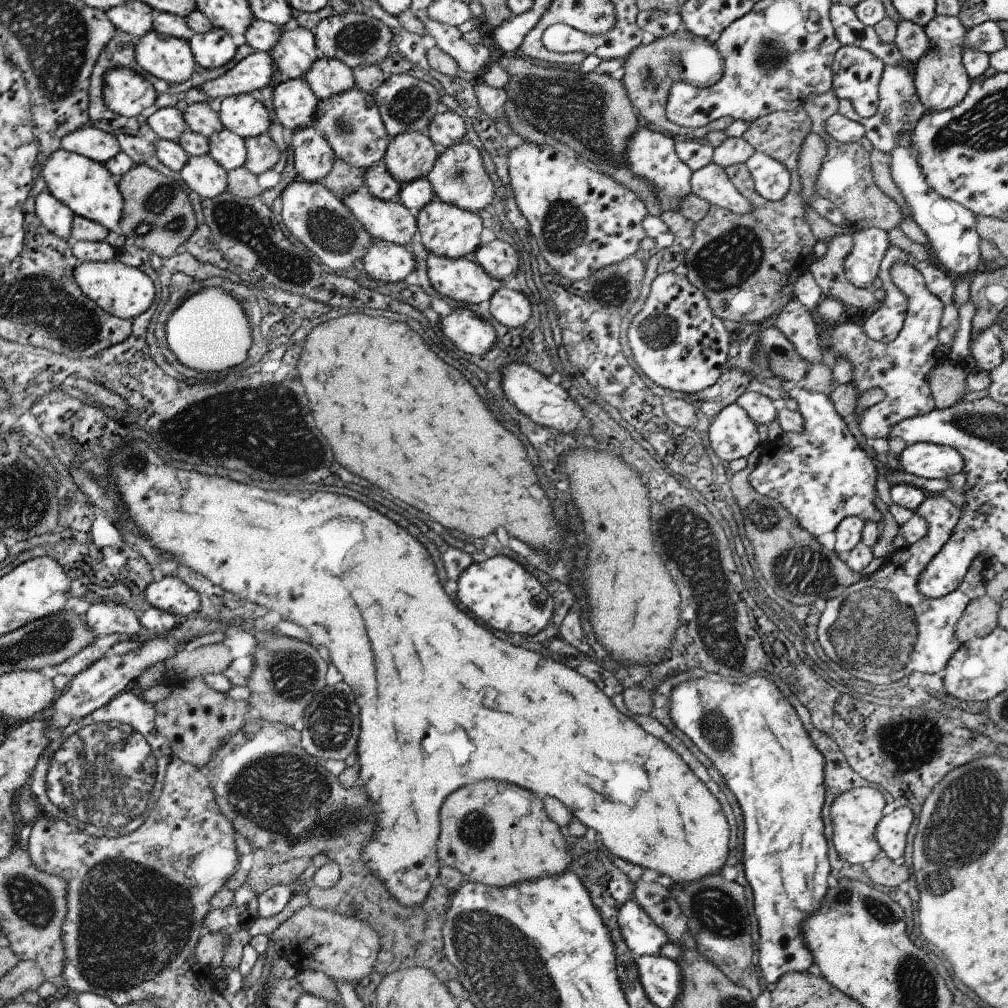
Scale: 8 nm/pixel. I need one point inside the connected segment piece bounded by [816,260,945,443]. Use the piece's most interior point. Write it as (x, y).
(900, 367)

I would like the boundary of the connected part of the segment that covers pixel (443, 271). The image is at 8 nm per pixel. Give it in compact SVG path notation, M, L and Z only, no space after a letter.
M429 252L427 275L432 288L443 297L480 304L505 284L488 276L472 256L448 258Z

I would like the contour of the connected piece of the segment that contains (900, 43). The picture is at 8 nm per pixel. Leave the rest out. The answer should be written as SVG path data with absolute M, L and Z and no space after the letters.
M900 19L897 27L894 44L902 57L908 61L918 62L923 55L922 52L927 54L931 50L931 42L923 37L922 27L919 24Z

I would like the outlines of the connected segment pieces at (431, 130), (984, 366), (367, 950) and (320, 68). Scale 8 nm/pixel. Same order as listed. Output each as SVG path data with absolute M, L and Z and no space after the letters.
M447 109L432 116L426 134L436 146L448 148L466 139L466 124L458 113Z
M995 328L971 334L970 352L976 369L988 372L993 371L1006 357Z
M312 905L302 907L289 916L280 927L269 934L274 944L275 957L285 958L294 968L323 972L333 981L358 985L362 978L374 973L374 964L382 952L376 931L354 913L340 914L317 909Z
M326 56L315 60L303 78L311 85L312 92L320 101L356 87L352 68L344 61Z

